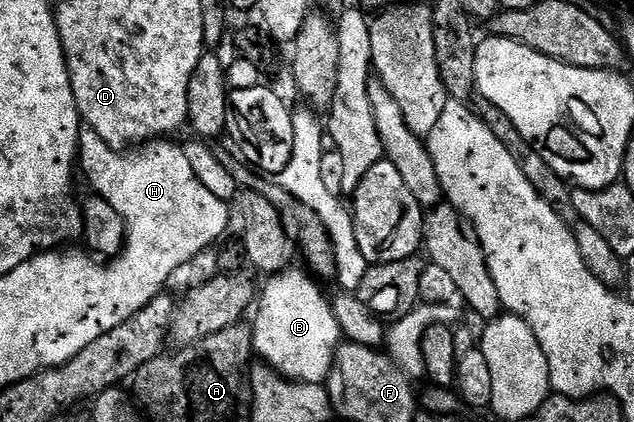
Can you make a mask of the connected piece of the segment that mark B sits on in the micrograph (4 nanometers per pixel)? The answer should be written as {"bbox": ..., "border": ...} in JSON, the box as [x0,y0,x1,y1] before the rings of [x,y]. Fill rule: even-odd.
{"bbox":[251,268,343,385],"border":[[[289,268],[285,270],[282,274],[270,275],[266,282],[267,284],[262,286],[257,305],[254,311],[255,318],[251,320],[252,327],[252,349],[254,353],[260,358],[266,365],[270,366],[276,373],[280,373],[284,377],[287,377],[291,381],[309,383],[311,385],[322,385],[328,375],[331,374],[332,364],[335,362],[335,354],[339,347],[342,345],[343,337],[340,325],[337,324],[335,313],[331,310],[330,301],[327,296],[319,291],[317,285],[319,285],[304,269],[295,270],[296,268]]]}

